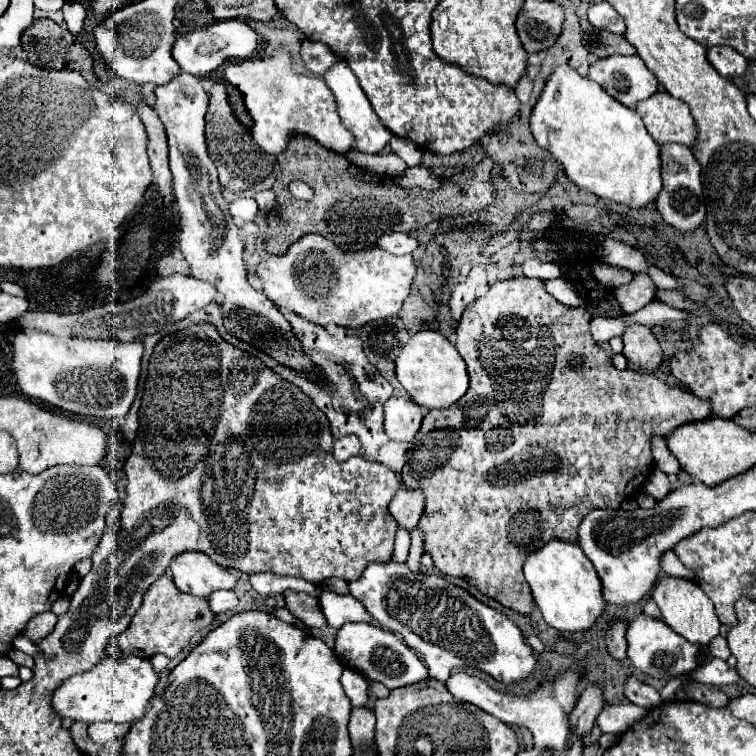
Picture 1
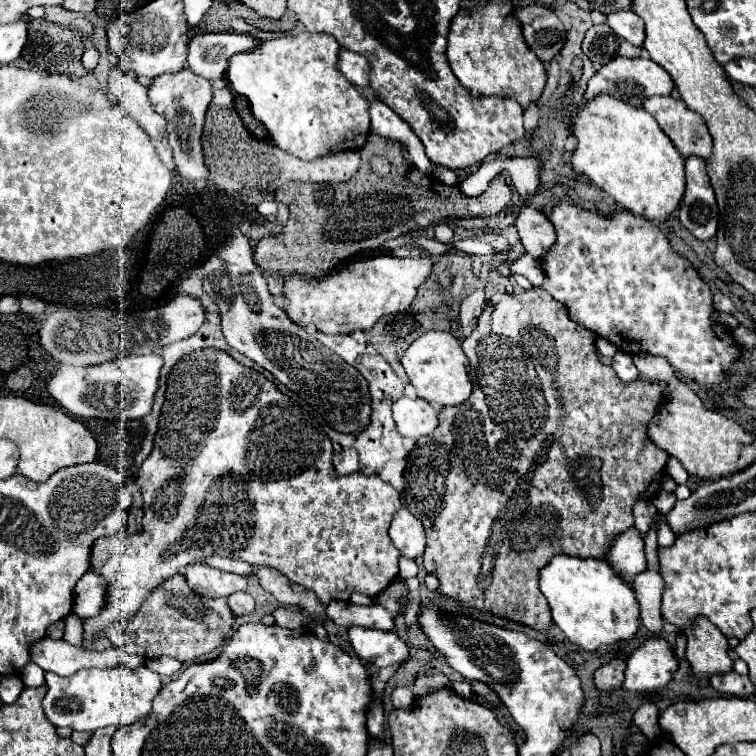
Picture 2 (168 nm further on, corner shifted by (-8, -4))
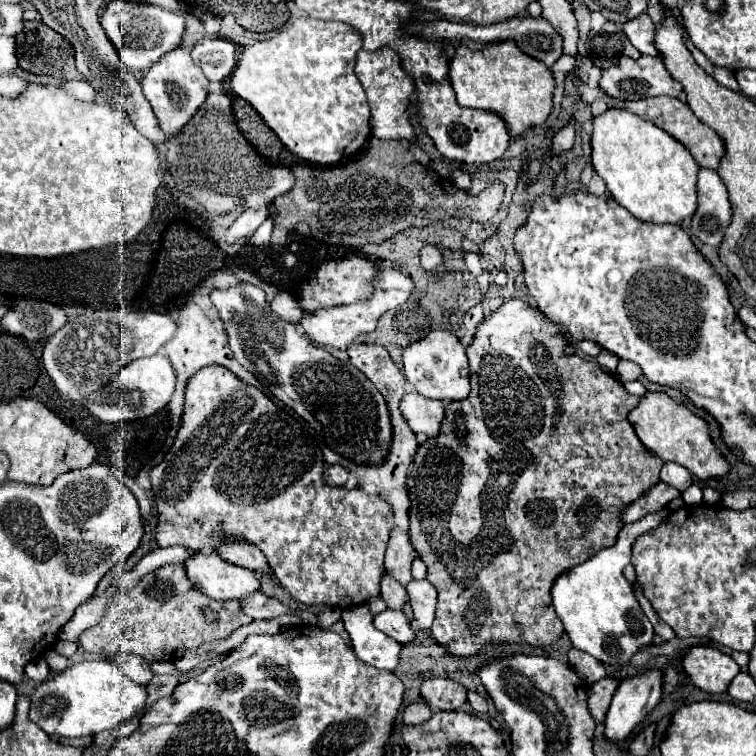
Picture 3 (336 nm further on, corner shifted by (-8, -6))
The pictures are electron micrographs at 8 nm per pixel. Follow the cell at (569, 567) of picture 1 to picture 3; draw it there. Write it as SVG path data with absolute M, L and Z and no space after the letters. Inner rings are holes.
M668 510L648 514L634 524L626 524L614 546L600 550L584 564L560 574L556 578L556 584L552 586L554 608L566 628L566 634L572 640L572 646L588 652L608 666L624 666L644 646L652 644L654 628L650 620L642 614L632 586L624 578L622 570L626 564L630 564L630 552L636 536L660 526L664 516L668 516Z

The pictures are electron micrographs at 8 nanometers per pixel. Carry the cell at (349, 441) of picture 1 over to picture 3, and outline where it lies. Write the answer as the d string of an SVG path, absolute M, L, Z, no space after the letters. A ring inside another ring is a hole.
M338 464L326 466L326 470L324 470L324 482L328 486L344 486L346 480L348 480L348 472L342 466L338 466Z

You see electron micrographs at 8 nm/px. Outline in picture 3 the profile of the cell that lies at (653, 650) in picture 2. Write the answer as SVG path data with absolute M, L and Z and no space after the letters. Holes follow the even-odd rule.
M650 670L620 682L610 710L604 720L604 738L608 742L624 742L630 732L646 718L646 714L660 702L662 672Z

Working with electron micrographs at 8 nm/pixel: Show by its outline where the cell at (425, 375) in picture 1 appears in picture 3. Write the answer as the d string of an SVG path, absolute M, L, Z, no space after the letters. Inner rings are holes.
M446 330L430 332L426 338L412 342L404 350L404 374L414 384L416 392L420 392L426 398L444 402L464 400L464 396L468 396L470 392L470 378L466 372L468 372L468 360L464 346L454 334Z

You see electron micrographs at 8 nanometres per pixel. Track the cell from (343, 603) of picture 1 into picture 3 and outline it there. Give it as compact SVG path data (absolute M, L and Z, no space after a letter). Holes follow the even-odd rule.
M384 610L374 618L374 626L386 636L394 638L400 644L410 644L416 640L416 630L412 628L404 610Z

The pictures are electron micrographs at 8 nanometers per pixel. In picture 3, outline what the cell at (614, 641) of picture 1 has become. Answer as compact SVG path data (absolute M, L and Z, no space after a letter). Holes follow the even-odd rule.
M606 676L606 678L602 678L602 680L598 680L598 682L594 682L594 684L590 686L588 710L590 710L590 716L592 716L592 720L594 720L596 724L604 720L604 716L606 716L606 712L608 712L608 706L610 706L610 702L612 702L612 696L614 696L618 684L620 684L618 680Z

